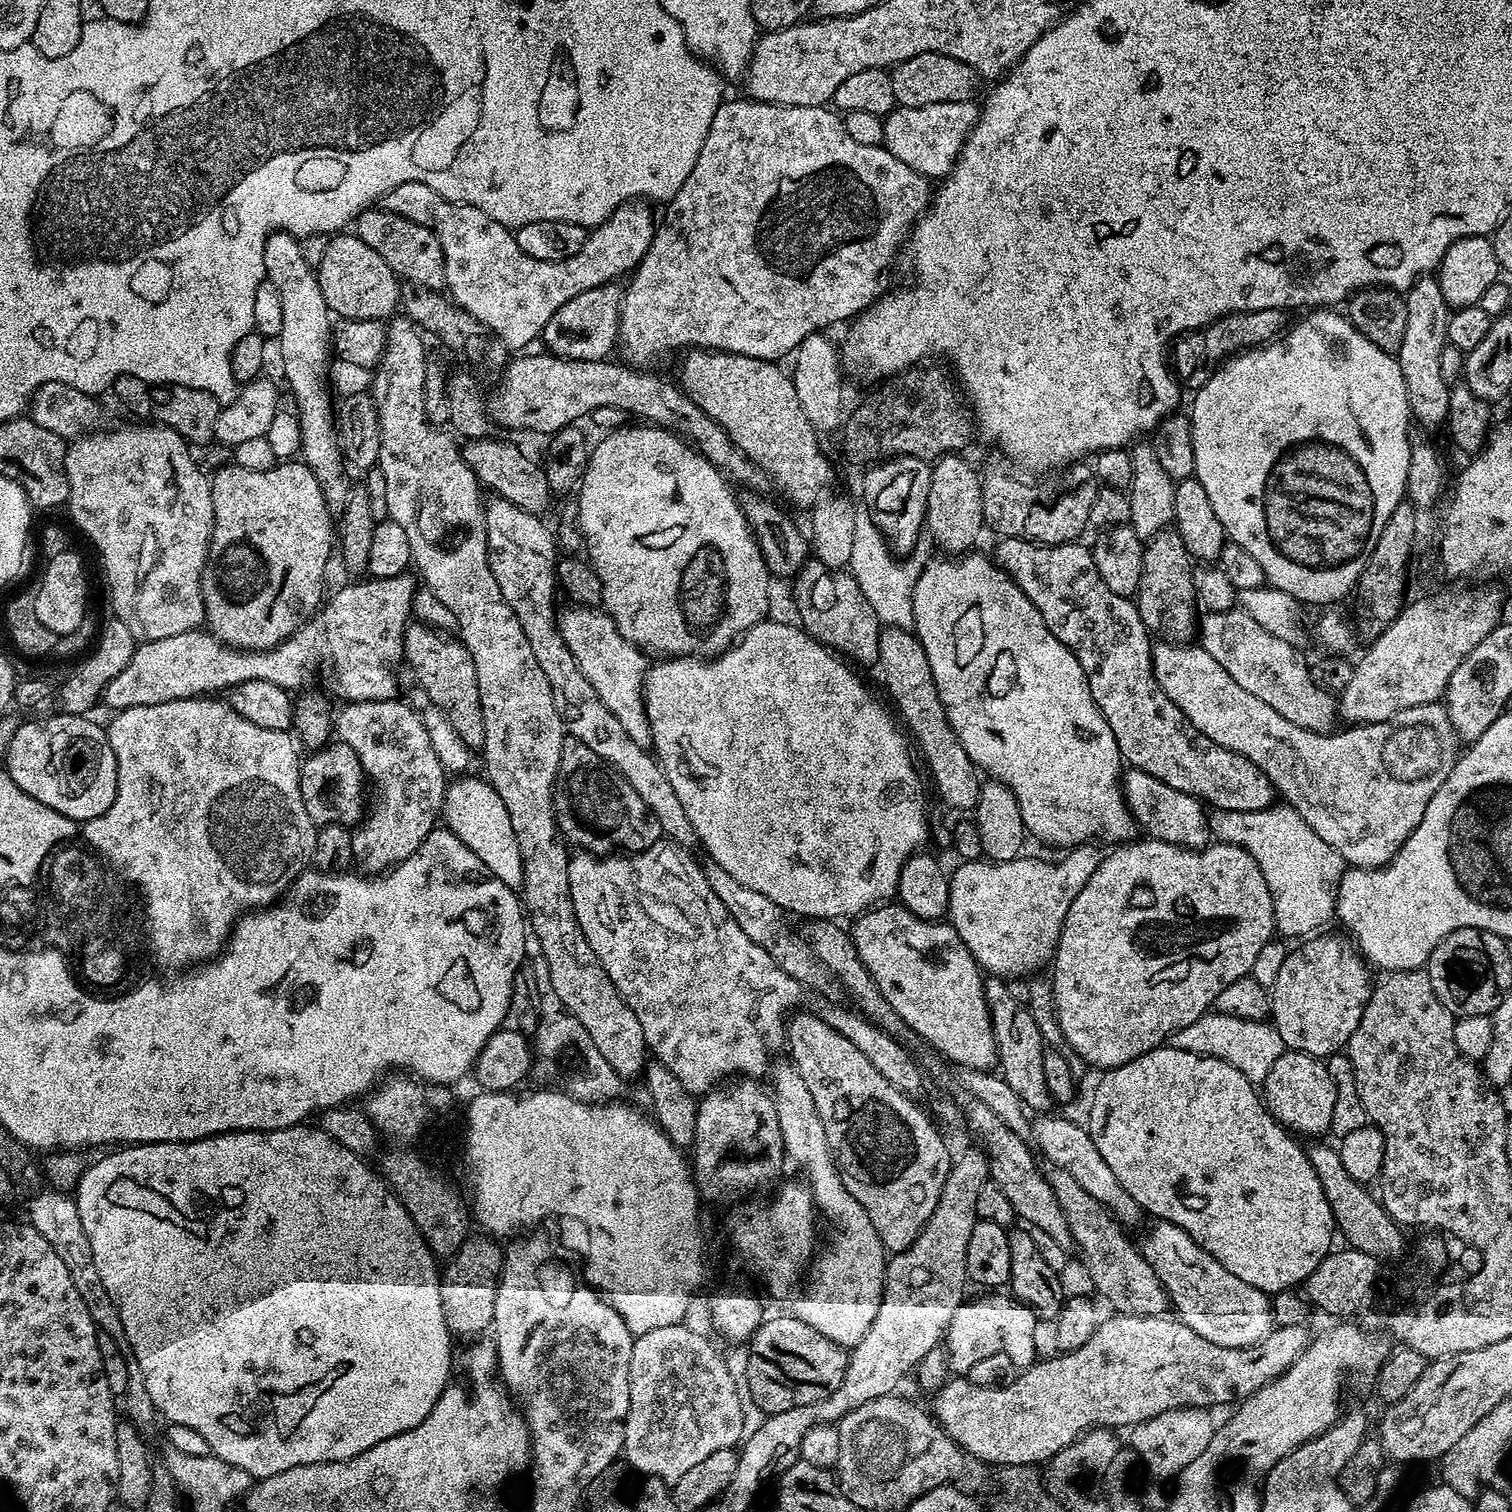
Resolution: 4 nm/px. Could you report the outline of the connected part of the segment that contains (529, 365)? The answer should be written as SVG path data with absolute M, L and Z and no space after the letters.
M520 354L520 356L515 360L515 358L509 359L506 367L503 369L502 374L504 377L500 380L500 389L497 390L496 393L493 394L489 400L486 400L486 407L488 409L489 417L493 421L496 420L501 424L504 428L529 428L532 432L545 432L545 434L551 434L557 432L558 430L562 430L563 428L575 425L577 422L580 422L580 419L587 417L592 411L598 406L614 406L615 408L619 408L621 413L628 414L630 412L634 416L642 416L649 425L655 426L657 428L667 428L669 430L675 430L677 433L680 433L683 437L686 437L689 441L692 441L695 444L695 447L699 449L699 451L704 453L704 457L712 463L715 468L720 469L721 472L724 473L725 477L737 480L740 484L748 484L749 489L756 490L761 486L760 483L765 483L766 477L763 472L760 471L759 468L756 467L754 462L750 462L750 458L746 458L746 454L742 454L742 450L738 445L736 445L733 440L728 437L726 434L726 430L722 425L718 422L714 422L714 418L710 418L710 414L706 414L702 409L698 406L694 406L694 402L688 396L685 396L683 391L675 383L672 384L668 380L663 380L660 376L655 376L654 373L648 372L652 370L641 370L636 366L629 366L627 363L619 362L620 364L611 364L611 359L603 359L598 361L580 361L580 360L564 360L562 357L553 356L551 354L543 354L544 356L524 356L528 354Z

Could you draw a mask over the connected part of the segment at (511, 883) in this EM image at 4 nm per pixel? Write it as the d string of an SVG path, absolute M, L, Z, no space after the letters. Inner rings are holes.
M462 776L445 787L441 808L443 823L448 830L472 850L492 874L506 887L518 890L524 885L522 856L518 849L518 838L514 835L509 811L502 798L485 779Z

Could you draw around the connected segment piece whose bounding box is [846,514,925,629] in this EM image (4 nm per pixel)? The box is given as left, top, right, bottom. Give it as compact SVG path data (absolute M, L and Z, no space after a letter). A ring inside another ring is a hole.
M857 515L854 550L846 568L858 582L862 594L866 594L866 602L874 606L874 614L878 614L881 625L907 629L914 625L912 595L925 561L908 559L912 558L898 558L897 553L889 548L888 541L880 533L878 526L874 526L869 516Z

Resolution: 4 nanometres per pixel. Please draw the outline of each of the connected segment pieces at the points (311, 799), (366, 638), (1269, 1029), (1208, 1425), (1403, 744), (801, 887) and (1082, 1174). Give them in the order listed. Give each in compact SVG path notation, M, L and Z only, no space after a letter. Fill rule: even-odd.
M329 742L322 748L309 751L307 755L300 766L300 789L306 814L310 814L313 824L359 824L366 812L366 777L354 750L343 742Z
M405 574L394 578L364 578L359 582L348 582L327 599L322 610L307 620L295 634L265 652L244 652L232 648L207 630L176 634L174 638L158 638L137 643L134 658L126 662L126 670L106 686L102 697L103 707L119 710L130 706L161 704L171 700L190 700L205 694L220 694L220 691L237 688L242 682L274 682L287 690L300 688L308 680L308 668L316 668L323 662L332 671L332 688L345 701L394 700L401 695L396 681L396 667L404 660L404 632L408 629L412 615L412 599L418 587L415 575Z
M1215 1010L1205 1012L1190 1022L1190 1026L1182 1026L1182 1030L1170 1038L1170 1044L1178 1050L1218 1058L1234 1066L1251 1084L1257 1086L1263 1085L1266 1074L1270 1074L1270 1066L1274 1066L1282 1051L1278 1030L1267 1019L1247 1020Z
M1175 1408L1165 1414L1155 1415L1146 1422L1133 1425L1130 1446L1135 1449L1141 1465L1146 1466L1149 1476L1154 1480L1171 1481L1202 1454L1210 1444L1216 1429L1211 1411L1201 1408Z
M1160 642L1153 647L1152 672L1166 698L1170 698L1170 702L1174 702L1189 722L1210 738L1210 742L1218 742L1218 746L1254 762L1254 766L1270 778L1273 789L1284 795L1283 803L1296 810L1310 829L1351 867L1383 868L1380 860L1389 864L1418 822L1422 822L1430 798L1434 798L1457 762L1458 737L1447 707L1440 702L1410 706L1410 710L1402 710L1389 720L1380 720L1376 724L1357 724L1345 727L1345 732L1336 730L1331 734L1311 732L1302 726L1294 726L1294 722L1282 718L1278 710L1242 690L1242 686L1238 686L1238 682L1234 682L1234 678L1230 678L1230 674L1226 674L1204 648L1192 646L1188 642Z
M765 618L761 624L744 633L731 648L707 662L695 656L673 656L649 667L644 677L644 709L652 731L651 747L666 778L670 778L670 786L674 786L674 794L678 794L682 807L686 809L686 818L690 818L690 826L694 826L697 841L701 845L704 843L707 855L718 862L730 878L738 878L742 886L750 886L750 890L766 894L770 902L793 917L808 916L809 921L836 920L840 916L855 918L896 896L902 866L927 845L924 843L929 843L930 823L924 809L924 784L912 761L913 749L901 725L891 711L888 713L868 693L867 686L847 668L849 665L795 623L783 624L772 619Z
M1040 1114L1032 1120L1031 1139L1036 1140L1035 1147L1044 1151L1044 1156L1049 1161L1049 1165L1066 1170L1077 1179L1082 1185L1082 1190L1090 1194L1099 1204L1104 1205L1123 1225L1136 1224L1142 1217L1142 1210L1138 1202L1126 1192L1122 1182L1110 1170L1109 1164L1102 1159L1102 1154L1098 1154L1098 1146L1088 1137L1088 1129L1083 1123L1075 1124L1072 1120L1067 1120L1064 1116L1052 1116L1053 1114Z

